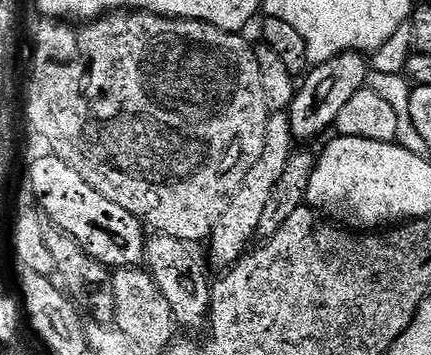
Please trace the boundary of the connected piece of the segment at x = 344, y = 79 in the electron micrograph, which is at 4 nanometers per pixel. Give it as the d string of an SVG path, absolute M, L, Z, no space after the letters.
M346 51L329 61L314 64L306 72L289 108L292 140L315 139L322 131L330 132L334 128L337 113L341 113L341 108L352 99L353 93L367 86L367 59L366 54Z

